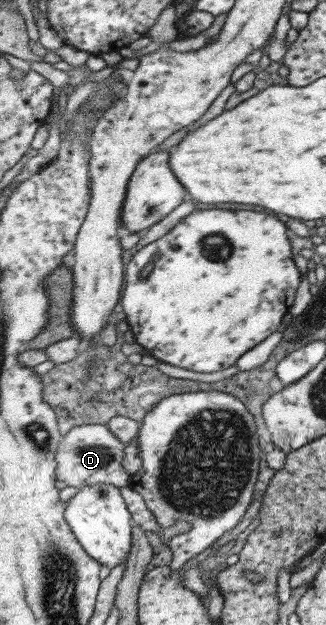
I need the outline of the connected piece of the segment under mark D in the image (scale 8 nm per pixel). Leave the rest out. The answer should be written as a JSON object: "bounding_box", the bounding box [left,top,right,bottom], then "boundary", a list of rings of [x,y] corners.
{"bounding_box":[54,424,128,488],"boundary":[[[85,424],[75,426],[66,431],[66,434],[61,435],[60,442],[55,450],[54,460],[55,479],[62,480],[66,486],[83,487],[93,484],[111,484],[112,486],[122,488],[127,486],[128,474],[122,466],[125,445],[111,434],[105,424]]]}

